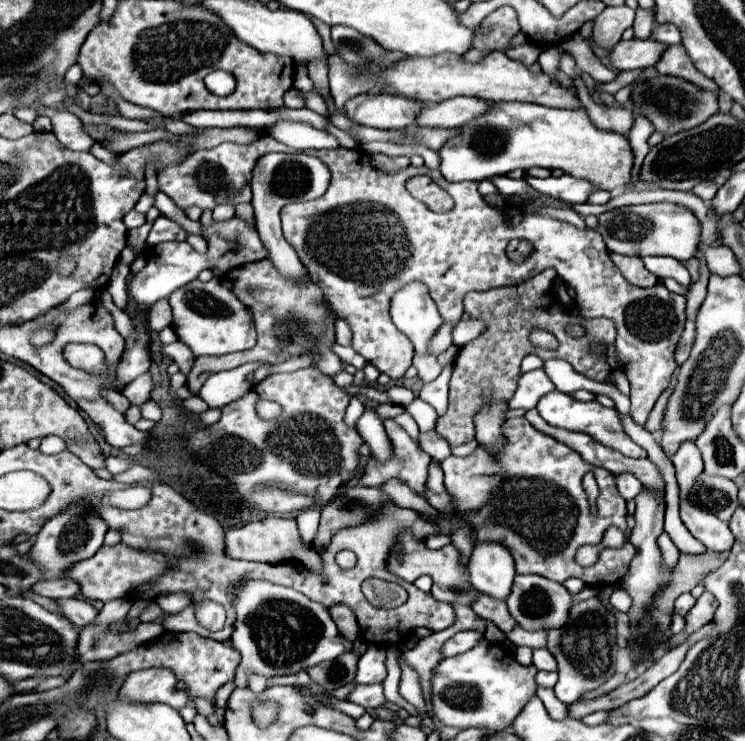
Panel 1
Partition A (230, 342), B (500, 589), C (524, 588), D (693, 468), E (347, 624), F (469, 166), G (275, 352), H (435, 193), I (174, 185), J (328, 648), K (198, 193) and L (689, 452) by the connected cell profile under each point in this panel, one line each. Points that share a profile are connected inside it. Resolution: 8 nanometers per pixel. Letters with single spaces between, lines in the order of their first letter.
A
B
C
D L
E
F
G
H
I K
J

